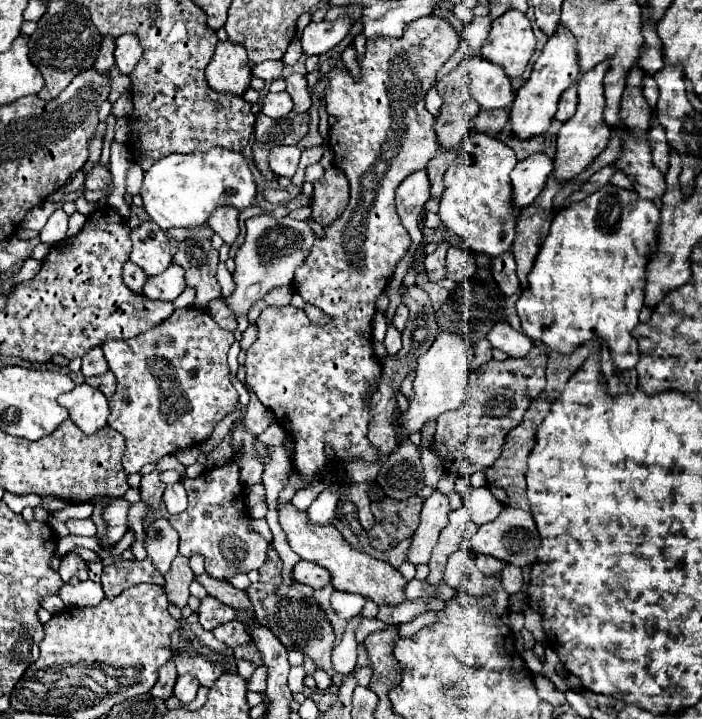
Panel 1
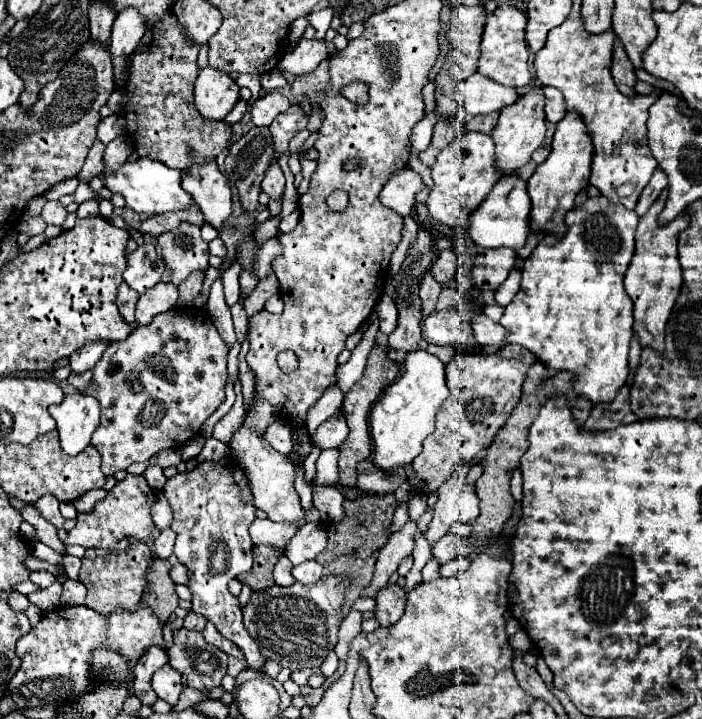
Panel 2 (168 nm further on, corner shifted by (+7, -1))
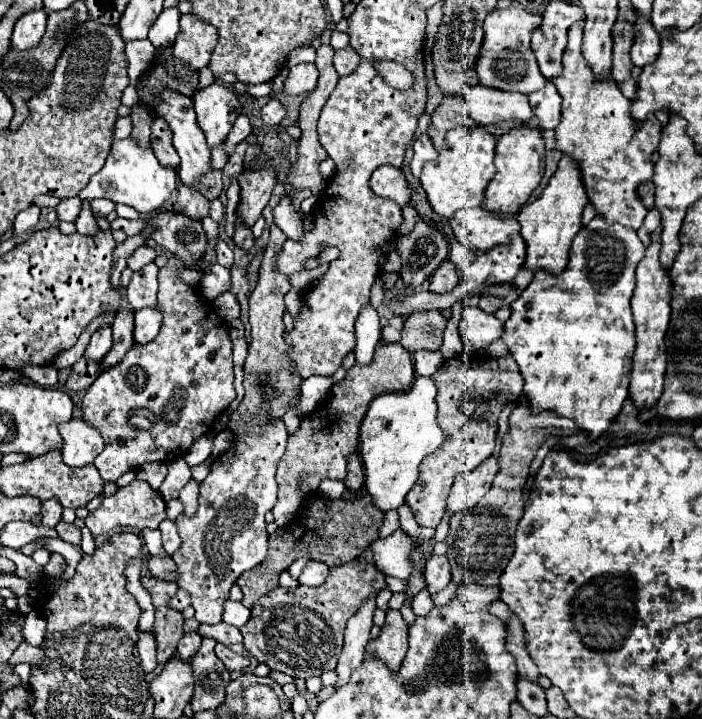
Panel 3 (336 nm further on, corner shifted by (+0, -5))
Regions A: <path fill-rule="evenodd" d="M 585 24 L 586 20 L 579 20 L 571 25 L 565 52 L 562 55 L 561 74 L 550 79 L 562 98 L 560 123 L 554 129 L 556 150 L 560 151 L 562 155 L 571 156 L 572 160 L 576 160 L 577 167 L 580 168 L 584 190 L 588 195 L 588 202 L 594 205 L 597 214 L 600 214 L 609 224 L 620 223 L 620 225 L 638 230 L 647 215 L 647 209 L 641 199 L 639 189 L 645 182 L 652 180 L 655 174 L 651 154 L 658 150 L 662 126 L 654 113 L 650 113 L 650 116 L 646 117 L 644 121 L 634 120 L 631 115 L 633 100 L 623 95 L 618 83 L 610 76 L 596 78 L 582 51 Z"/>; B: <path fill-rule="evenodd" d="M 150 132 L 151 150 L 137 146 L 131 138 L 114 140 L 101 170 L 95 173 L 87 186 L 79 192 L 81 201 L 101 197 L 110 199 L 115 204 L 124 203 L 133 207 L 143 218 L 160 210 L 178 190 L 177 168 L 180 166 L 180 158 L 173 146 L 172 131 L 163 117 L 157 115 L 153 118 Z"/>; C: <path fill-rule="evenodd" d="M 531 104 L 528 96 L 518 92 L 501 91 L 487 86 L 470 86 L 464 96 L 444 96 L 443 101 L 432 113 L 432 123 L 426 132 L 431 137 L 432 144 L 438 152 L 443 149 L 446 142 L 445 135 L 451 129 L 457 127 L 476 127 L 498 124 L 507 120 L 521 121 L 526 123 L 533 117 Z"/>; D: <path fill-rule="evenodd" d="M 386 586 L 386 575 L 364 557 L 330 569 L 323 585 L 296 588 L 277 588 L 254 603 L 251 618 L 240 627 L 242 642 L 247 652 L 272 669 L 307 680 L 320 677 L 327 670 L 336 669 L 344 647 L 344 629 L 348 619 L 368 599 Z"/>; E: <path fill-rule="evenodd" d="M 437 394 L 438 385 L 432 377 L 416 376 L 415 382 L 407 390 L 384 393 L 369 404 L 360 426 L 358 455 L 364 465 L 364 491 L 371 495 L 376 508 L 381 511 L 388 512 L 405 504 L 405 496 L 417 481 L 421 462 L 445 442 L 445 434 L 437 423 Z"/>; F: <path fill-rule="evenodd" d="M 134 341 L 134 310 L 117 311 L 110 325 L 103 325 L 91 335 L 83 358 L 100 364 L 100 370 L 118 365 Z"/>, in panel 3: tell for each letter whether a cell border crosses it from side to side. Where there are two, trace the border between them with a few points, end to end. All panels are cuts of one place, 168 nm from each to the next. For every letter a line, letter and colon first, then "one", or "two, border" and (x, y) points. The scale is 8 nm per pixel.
A: one
B: two, border (151, 149), (162, 165), (176, 169)
C: two, border (464, 96), (466, 114), (476, 125)
D: one
E: one
F: two, border (111, 326), (112, 344), (100, 364)

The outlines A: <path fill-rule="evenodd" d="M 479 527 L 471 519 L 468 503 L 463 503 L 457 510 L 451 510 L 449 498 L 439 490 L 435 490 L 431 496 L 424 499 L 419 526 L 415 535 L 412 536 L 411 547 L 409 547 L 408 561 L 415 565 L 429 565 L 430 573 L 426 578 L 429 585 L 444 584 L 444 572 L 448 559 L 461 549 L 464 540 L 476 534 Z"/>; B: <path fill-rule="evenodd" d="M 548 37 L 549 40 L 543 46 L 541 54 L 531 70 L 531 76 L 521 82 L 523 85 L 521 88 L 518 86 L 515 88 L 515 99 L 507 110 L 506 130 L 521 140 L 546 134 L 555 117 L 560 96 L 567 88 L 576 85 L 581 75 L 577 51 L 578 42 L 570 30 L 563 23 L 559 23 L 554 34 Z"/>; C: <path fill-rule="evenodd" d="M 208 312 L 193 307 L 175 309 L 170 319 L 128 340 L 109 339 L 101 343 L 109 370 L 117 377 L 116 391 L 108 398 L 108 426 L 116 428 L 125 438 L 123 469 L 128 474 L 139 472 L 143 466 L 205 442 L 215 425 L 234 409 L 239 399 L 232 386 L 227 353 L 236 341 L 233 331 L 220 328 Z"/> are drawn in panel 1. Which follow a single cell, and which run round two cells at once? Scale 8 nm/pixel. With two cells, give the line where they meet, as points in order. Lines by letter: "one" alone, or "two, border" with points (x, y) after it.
A: two, border (452, 510), (447, 518), (447, 523), (442, 528), (432, 548), (428, 563)
B: one
C: one

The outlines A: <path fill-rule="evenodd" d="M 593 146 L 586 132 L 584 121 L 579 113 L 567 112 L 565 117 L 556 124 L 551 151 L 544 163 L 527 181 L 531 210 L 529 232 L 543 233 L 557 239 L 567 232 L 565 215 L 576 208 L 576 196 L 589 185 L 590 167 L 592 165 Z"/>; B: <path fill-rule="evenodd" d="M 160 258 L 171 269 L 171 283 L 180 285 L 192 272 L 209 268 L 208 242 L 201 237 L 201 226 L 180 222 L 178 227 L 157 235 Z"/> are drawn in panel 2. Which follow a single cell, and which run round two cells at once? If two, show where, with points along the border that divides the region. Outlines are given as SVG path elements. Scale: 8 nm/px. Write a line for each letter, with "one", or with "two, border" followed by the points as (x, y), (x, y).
A: one
B: one

